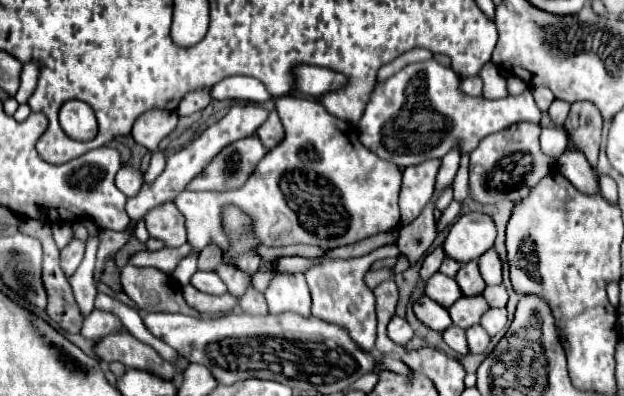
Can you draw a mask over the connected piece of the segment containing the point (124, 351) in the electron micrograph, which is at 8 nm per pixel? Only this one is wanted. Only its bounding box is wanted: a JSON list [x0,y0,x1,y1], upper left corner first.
[95,334,189,380]

